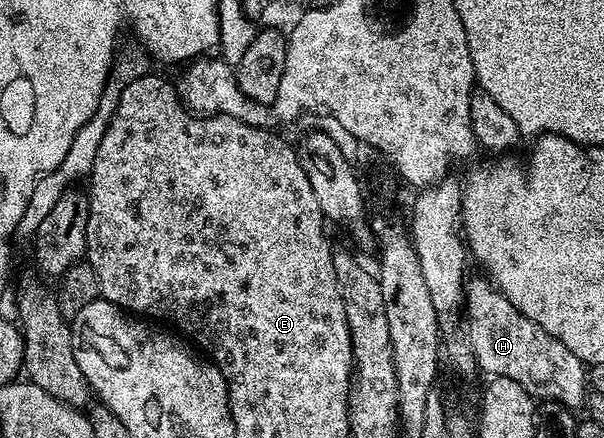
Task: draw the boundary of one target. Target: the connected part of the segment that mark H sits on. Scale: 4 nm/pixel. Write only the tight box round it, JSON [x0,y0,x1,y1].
[464,276,587,408]

